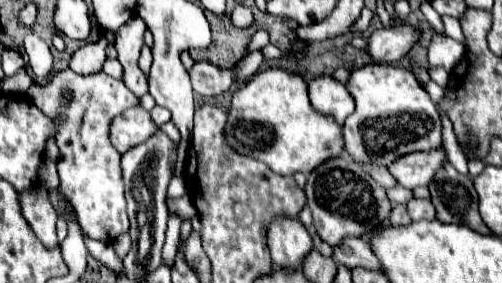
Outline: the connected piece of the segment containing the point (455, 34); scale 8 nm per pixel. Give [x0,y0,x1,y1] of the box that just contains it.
[441,17,465,41]

